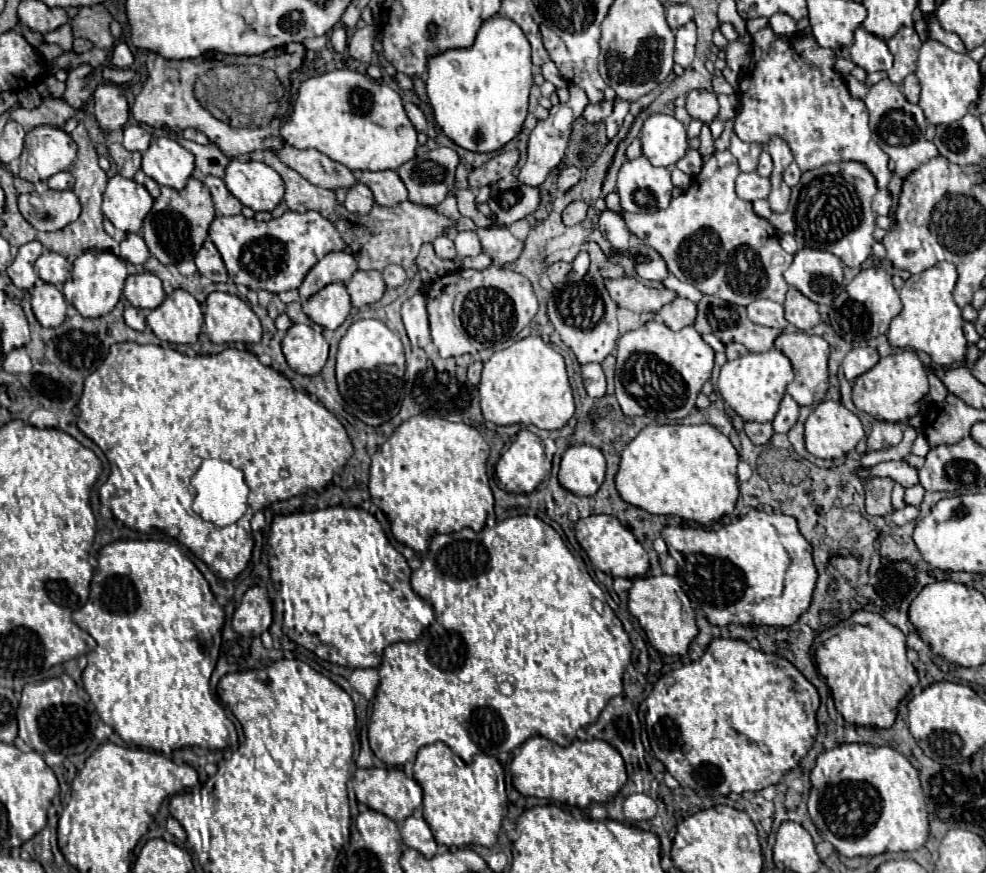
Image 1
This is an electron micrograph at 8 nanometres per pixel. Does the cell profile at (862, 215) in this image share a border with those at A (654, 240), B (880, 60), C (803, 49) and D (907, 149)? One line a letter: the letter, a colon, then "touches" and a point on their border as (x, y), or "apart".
A: touches (772, 225)
B: apart
C: touches (845, 161)
D: apart

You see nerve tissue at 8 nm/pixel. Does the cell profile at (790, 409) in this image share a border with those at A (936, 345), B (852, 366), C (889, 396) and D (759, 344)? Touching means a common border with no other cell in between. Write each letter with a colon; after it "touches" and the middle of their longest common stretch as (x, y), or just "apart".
A: apart
B: apart
C: apart
D: apart

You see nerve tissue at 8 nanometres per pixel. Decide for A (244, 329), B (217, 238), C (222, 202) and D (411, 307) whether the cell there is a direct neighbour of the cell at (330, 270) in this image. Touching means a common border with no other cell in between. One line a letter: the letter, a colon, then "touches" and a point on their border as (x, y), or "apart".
A: apart
B: touches (316, 263)
C: apart
D: apart

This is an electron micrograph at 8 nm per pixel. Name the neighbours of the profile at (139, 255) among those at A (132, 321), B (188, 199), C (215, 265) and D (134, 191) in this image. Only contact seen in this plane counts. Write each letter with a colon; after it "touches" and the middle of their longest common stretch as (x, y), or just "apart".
A: apart
B: touches (146, 243)
C: apart
D: touches (131, 232)

